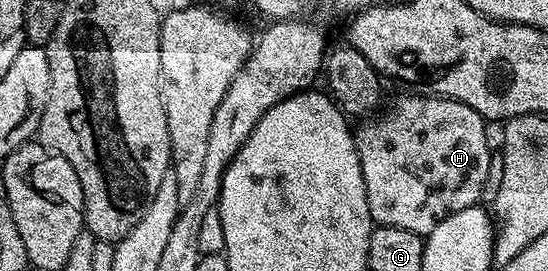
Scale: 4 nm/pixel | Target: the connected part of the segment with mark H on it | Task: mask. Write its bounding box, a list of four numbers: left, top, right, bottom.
[355,93,495,237]

